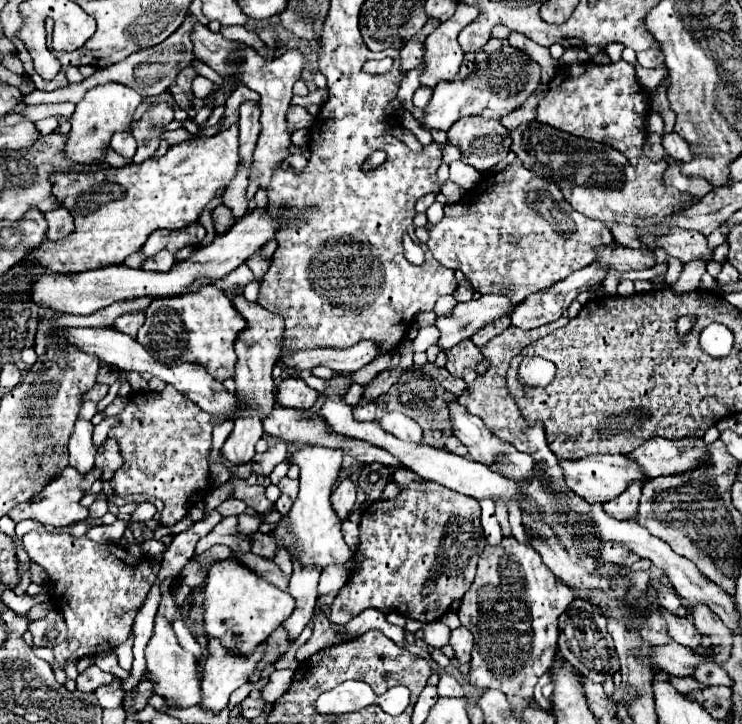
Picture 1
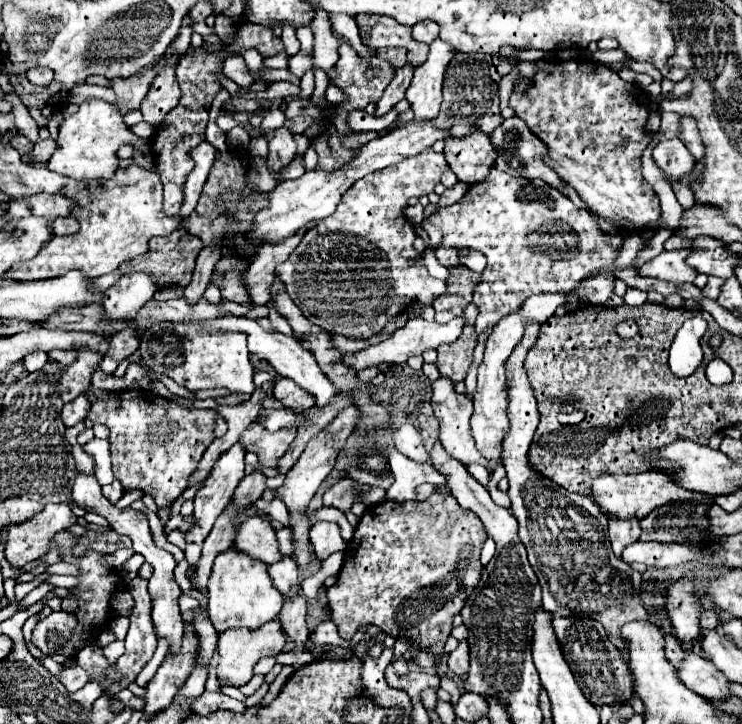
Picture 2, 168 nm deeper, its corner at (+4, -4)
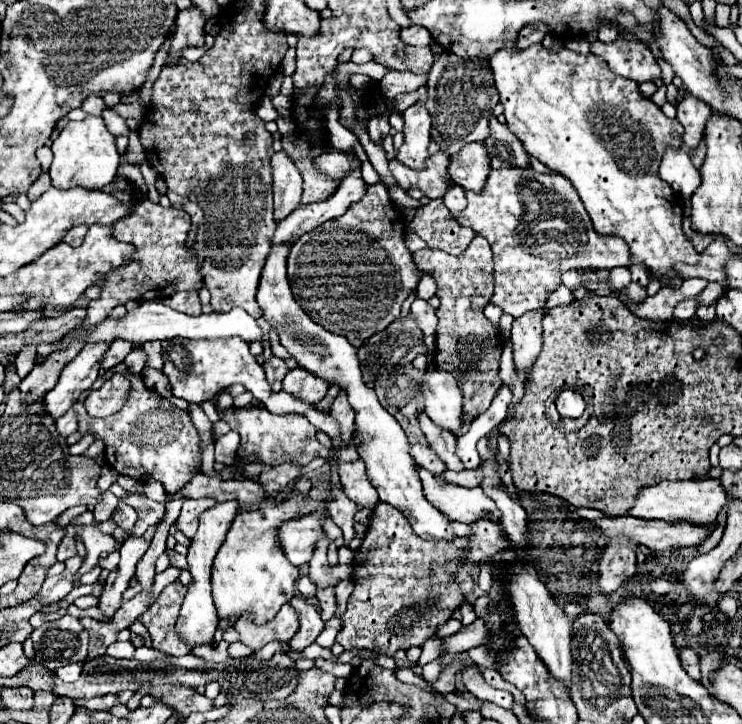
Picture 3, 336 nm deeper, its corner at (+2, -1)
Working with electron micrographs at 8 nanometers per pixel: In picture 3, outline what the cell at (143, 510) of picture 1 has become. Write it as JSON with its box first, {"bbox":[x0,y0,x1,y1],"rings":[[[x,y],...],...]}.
{"bbox":[228,642,254,658],"rings":[[[235,642],[229,645],[228,654],[231,658],[244,658],[250,656],[251,654],[254,654],[254,652],[251,651],[248,646],[240,642]]]}

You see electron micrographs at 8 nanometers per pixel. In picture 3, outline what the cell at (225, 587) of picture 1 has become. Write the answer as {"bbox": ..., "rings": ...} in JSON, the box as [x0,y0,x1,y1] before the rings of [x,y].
{"bbox":[211,482,331,624],"rings":[[[319,482],[309,490],[309,494],[293,494],[285,502],[269,504],[261,510],[235,516],[211,570],[213,600],[219,618],[237,612],[253,612],[255,622],[263,624],[271,620],[279,612],[279,608],[295,596],[295,580],[299,578],[299,570],[291,566],[291,562],[287,562],[287,556],[279,546],[277,530],[283,522],[315,512],[319,504],[327,504],[331,498],[331,482]]]}

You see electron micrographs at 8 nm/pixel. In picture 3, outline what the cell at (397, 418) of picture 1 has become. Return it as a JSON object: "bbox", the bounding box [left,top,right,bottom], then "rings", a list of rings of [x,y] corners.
{"bbox":[411,444,447,474],"rings":[[[415,444],[415,446],[411,446],[411,456],[413,456],[413,460],[421,466],[421,468],[425,468],[425,470],[429,470],[431,474],[443,474],[447,468],[443,466],[443,460],[429,448],[429,446],[421,446],[421,444]]]}

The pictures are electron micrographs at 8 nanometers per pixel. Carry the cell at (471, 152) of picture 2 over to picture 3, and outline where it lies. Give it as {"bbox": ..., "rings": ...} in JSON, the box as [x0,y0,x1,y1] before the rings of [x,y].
{"bbox":[447,142,491,192],"rings":[[[479,142],[467,144],[449,162],[447,170],[449,170],[451,182],[457,184],[457,186],[461,186],[461,188],[465,188],[465,190],[471,190],[471,192],[483,190],[487,174],[491,172],[489,162],[491,160],[489,160],[487,150],[485,150],[483,144],[479,144]]]}

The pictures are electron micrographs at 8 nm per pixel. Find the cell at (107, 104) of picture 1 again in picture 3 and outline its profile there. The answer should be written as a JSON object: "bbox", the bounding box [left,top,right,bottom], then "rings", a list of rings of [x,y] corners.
{"bbox":[49,116,119,190],"rings":[[[87,116],[83,122],[69,122],[61,134],[51,144],[53,164],[49,170],[51,184],[59,190],[69,190],[75,186],[87,190],[101,190],[111,184],[119,168],[119,152],[115,148],[115,136],[105,128],[103,118]]]}

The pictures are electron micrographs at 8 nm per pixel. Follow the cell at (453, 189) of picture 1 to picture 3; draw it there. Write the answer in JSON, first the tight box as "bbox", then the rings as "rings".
{"bbox":[445,186,467,214],"rings":[[[453,186],[447,196],[445,196],[445,206],[451,210],[451,214],[459,214],[465,206],[467,206],[467,198],[465,198],[465,190],[459,186]]]}

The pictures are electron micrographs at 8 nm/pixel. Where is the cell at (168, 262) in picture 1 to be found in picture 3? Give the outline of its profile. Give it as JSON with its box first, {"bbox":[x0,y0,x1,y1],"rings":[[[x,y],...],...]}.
{"bbox":[43,344,109,420],"rings":[[[87,344],[69,364],[65,364],[61,378],[53,390],[49,390],[43,398],[45,412],[55,420],[63,416],[79,398],[81,392],[89,390],[91,384],[97,380],[99,362],[107,352],[109,344]]]}

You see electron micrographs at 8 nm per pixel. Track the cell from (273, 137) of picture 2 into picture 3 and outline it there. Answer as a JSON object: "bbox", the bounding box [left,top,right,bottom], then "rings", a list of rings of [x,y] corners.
{"bbox":[271,150,301,222],"rings":[[[281,150],[271,158],[273,166],[273,196],[275,196],[275,222],[281,222],[301,204],[301,174],[293,160]]]}

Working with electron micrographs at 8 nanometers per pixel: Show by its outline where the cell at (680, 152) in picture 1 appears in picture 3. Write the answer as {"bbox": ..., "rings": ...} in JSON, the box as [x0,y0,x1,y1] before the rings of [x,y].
{"bbox":[659,148,701,198],"rings":[[[667,148],[659,168],[659,178],[665,180],[681,198],[689,198],[701,182],[701,174],[693,168],[689,152],[683,148]]]}

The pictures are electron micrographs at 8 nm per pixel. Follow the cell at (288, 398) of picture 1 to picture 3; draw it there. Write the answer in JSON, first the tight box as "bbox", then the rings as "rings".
{"bbox":[283,368,329,404],"rings":[[[295,368],[289,370],[289,374],[283,380],[283,390],[305,400],[311,404],[317,404],[319,400],[323,400],[325,392],[329,388],[329,382],[323,382],[323,378],[315,378],[315,374],[303,370],[303,368]]]}

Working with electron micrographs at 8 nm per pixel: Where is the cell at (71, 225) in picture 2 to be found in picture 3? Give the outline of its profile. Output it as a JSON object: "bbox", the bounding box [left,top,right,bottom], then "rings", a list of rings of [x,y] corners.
{"bbox":[63,224,87,246],"rings":[[[79,224],[79,226],[73,226],[69,232],[67,232],[67,236],[63,238],[67,244],[71,244],[71,246],[79,246],[81,242],[83,242],[83,238],[85,238],[85,234],[87,234],[87,226],[83,226],[83,224]]]}

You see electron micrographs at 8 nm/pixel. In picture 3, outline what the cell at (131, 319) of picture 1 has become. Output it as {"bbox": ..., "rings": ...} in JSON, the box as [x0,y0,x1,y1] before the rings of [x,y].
{"bbox":[101,342,133,370],"rings":[[[113,342],[107,350],[107,354],[103,354],[103,362],[101,362],[101,368],[109,370],[113,366],[117,366],[119,362],[123,362],[123,358],[133,350],[133,346],[129,342]]]}

